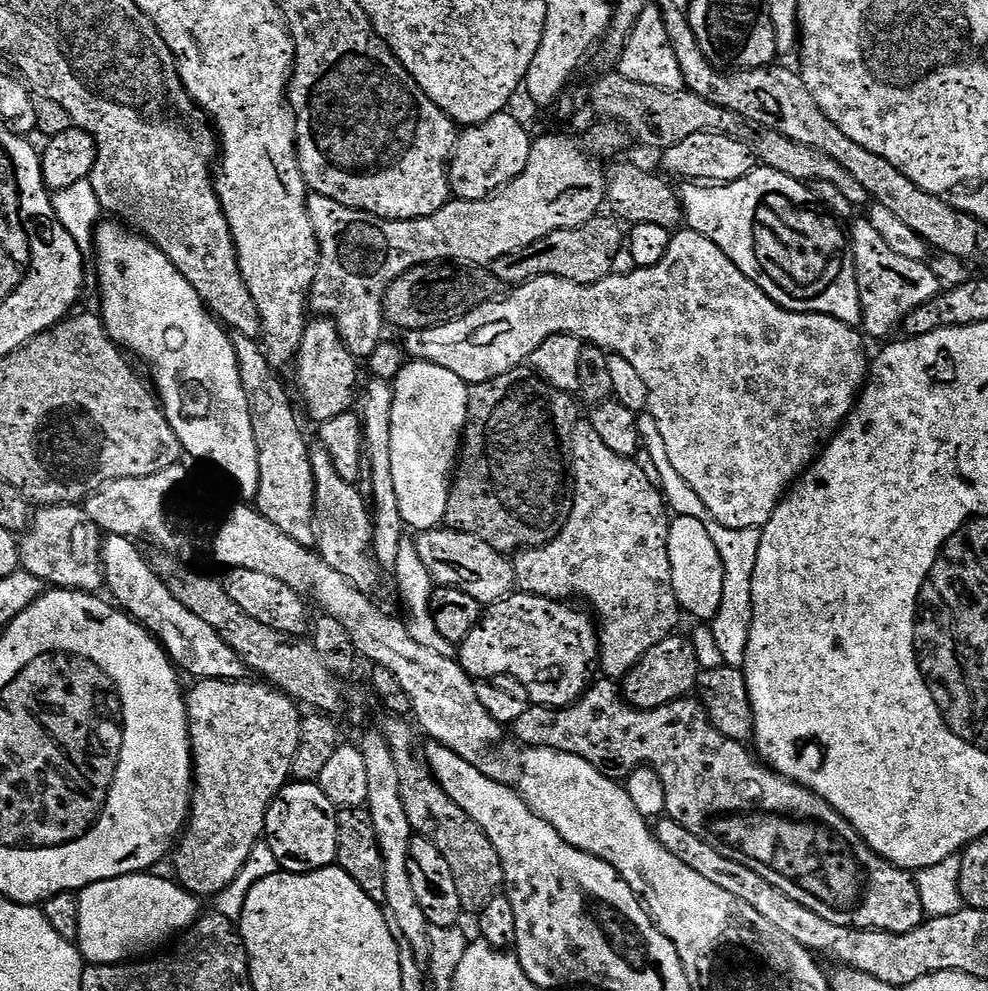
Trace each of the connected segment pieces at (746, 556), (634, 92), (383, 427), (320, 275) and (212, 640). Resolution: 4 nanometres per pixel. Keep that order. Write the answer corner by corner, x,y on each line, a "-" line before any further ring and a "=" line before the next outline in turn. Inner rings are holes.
644,414
638,420
640,439
643,451
648,451
648,460
652,463
651,471
658,481
658,487
664,494
664,499
671,511
676,516
689,516
698,518
702,526
706,526
710,539
714,546
718,546
718,554
722,558
724,577
722,578
722,606
718,606
718,614
710,622
714,638
718,641
718,650
722,653
725,665
729,668
743,669
746,658
746,646
750,642
750,626
752,625
752,583
754,582
754,566
758,566
758,546
760,545
761,529
730,530
730,526
722,526
706,505
702,498
686,486
682,474
670,466
670,457
666,451
666,442
662,439
662,433
658,431
658,422
650,414
=
612,70
592,88
592,108
605,121
611,122
627,130
640,144
648,148
663,150
670,146
678,146
690,138
690,134
713,132
726,134
746,146
756,155
757,161
770,170
778,170
778,174
786,174
786,178
794,178
811,182
830,182
844,195
846,202
853,206
867,205
870,197
865,188
855,180
853,175
834,162
830,154
822,154
822,150
814,150
814,146
802,146
802,142
794,142
794,138
786,138
786,134
778,134
778,130
770,130
770,126
762,126
762,122
754,122
751,118
742,118
742,114
734,114
734,110
714,106
714,102
706,102
706,98
698,98
698,94
681,90
662,90
658,86
646,86
642,82
634,82
621,76
619,71
=
369,379
368,393
363,393
364,412
362,419
364,422
364,447
366,449
366,468
372,471
372,496
370,492
370,504
372,514
372,554
381,569
395,569
398,562
398,546
406,538
406,525
402,518
402,510
398,510
398,493
394,490
394,473
390,466
390,430
392,429
392,411
394,410
393,385
386,380
=
536,136
532,142
530,150
530,162
526,162
526,170
522,170
522,174
518,174
518,178
514,178
494,196
489,196
487,200
457,200
449,199
446,206
442,206
442,210
438,210
433,216
423,216
417,220
383,220
377,216
371,216
368,212
359,212
353,208
342,206
338,202
334,202
334,198
326,198
325,196
309,195
308,213
310,214
310,222
316,231
316,237
320,243
320,268
316,271
316,281
312,287
310,297
310,308
317,317
331,318
336,323
337,330
342,334
342,338
346,342
346,346
350,350
350,354
357,358
367,358
370,354
374,354
374,350
380,343
380,336
386,329
386,321
384,319
384,295
388,287
394,283
399,276
406,270
417,268
420,264
434,264
437,262
467,262
468,264
478,264
481,266
491,266
498,258
502,258
502,254
514,254
514,250
530,246
534,242
538,242
538,238
546,238
546,234
550,234
554,230
566,230
567,228
577,228
586,222
590,222
601,211
600,207
606,204
606,172
600,169
600,164
596,160
592,160
592,156
588,152
584,152
584,148
576,140
571,140
568,136
=
108,536
103,541
100,549
100,561
104,563
104,582
107,591
112,591
113,597
111,596
111,599
132,619
144,625
160,641
160,645
164,647
164,651
167,652
168,657
181,673
187,674
189,672
192,678
201,680
245,679
246,667
242,657
223,640
218,634
218,630
214,630
214,626
202,622
202,618
198,618
198,614
186,610
186,606
182,606
182,602
178,602
178,598
174,598
174,594
170,592
164,582
163,575
157,574
155,576
151,566
144,561
143,554
132,544
135,543
127,536

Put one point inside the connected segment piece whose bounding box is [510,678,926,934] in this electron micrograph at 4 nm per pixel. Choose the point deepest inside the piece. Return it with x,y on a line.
718,788

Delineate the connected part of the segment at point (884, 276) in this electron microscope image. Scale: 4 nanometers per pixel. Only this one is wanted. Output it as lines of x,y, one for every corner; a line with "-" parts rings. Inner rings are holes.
856,218
850,224
852,253
856,263
858,298
862,306
862,332
865,337
887,341
892,331
904,323
906,314
918,310
926,302
933,300
942,290
942,283
931,268
931,263
902,258
894,254
878,230
867,218
-
852,227
852,228
851,228

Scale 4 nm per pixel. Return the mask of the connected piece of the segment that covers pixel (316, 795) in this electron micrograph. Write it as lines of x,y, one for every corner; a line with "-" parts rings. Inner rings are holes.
298,780
284,785
268,807
264,823
263,839
270,846
273,861
286,872
316,872
320,868
331,868
336,864
338,850
337,808
326,794
322,794
319,783
311,780

